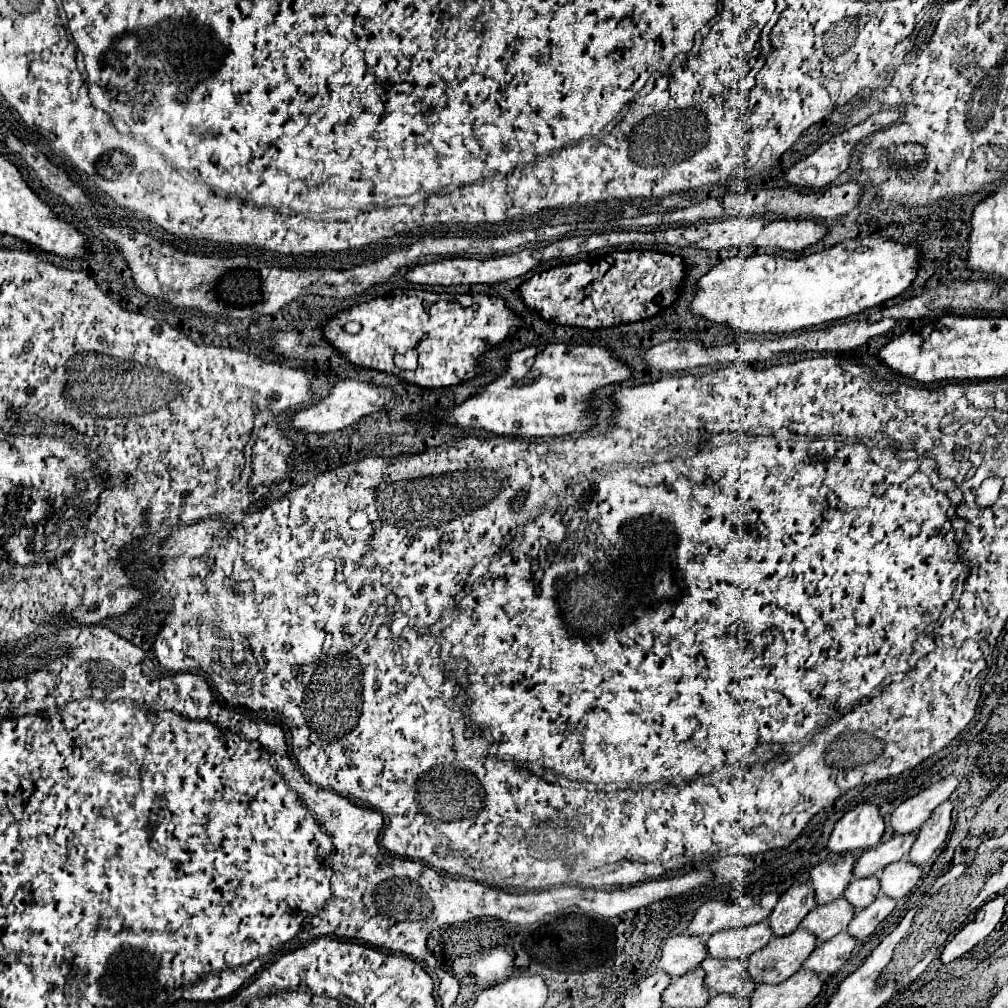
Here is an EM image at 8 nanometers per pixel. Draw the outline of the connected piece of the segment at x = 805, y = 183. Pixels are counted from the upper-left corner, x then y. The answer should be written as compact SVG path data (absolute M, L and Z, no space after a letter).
M885 109L885 111L879 111L879 113L871 115L867 121L863 121L863 123L851 127L849 131L845 131L845 133L841 133L841 135L829 139L827 143L823 143L813 155L809 155L807 159L803 159L803 161L799 161L795 167L791 167L791 169L787 171L787 175L785 175L785 179L787 179L793 187L803 187L803 189L815 189L815 191L817 191L817 189L827 187L837 175L841 175L841 173L849 167L849 163L851 163L851 153L853 153L853 149L857 147L857 143L859 143L861 139L865 139L867 135L871 135L871 133L875 133L875 131L881 131L881 129L893 125L897 119L899 119L899 109Z

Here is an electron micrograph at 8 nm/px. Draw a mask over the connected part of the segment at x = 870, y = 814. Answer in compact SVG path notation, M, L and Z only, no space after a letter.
M859 803L837 821L827 847L833 853L869 849L879 843L883 831L885 823L879 815L879 807L871 803Z

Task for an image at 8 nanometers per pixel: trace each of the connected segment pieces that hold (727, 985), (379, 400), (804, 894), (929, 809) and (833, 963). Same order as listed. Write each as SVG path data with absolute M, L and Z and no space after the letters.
M705 957L701 967L705 969L705 985L711 997L719 993L749 997L757 987L757 983L751 979L747 971L747 963L739 959Z
M355 379L339 381L323 401L319 401L317 405L313 405L309 409L297 411L297 415L293 417L293 427L309 431L309 433L339 431L339 429L345 429L345 427L353 425L361 417L379 413L391 399L393 399L393 391L387 389L387 387L377 387L377 385L355 381Z
M807 883L789 887L769 915L769 925L775 935L789 935L799 927L803 917L817 905L815 891Z
M945 777L931 787L919 791L917 795L903 801L891 815L891 825L895 833L913 833L917 831L923 821L933 813L935 807L939 807L943 801L949 799L949 795L959 785L957 777Z
M841 931L833 939L819 943L817 949L811 953L811 957L803 963L803 967L815 973L831 975L839 971L839 967L849 959L849 955L855 949L855 943L857 941L847 931Z

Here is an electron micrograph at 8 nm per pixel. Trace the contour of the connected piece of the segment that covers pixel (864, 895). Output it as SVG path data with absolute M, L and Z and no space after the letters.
M863 877L863 879L853 879L851 885L847 885L847 891L843 897L859 911L867 907L875 897L879 895L879 879L877 877Z

